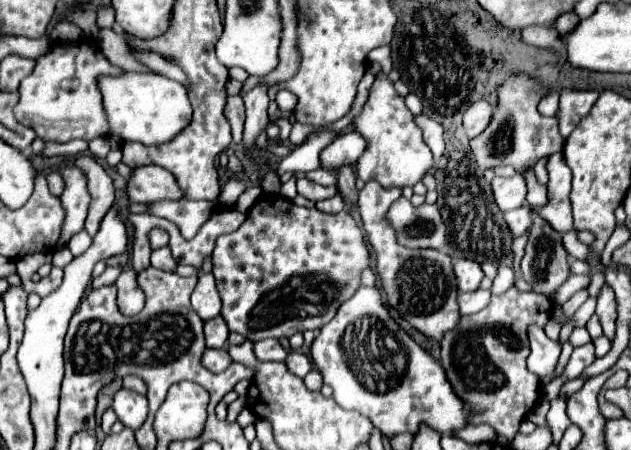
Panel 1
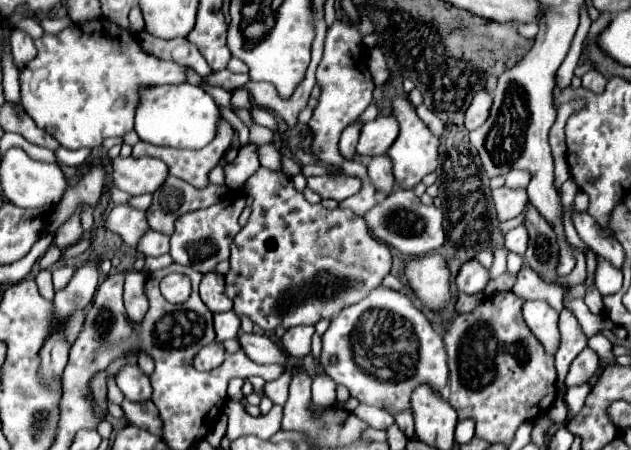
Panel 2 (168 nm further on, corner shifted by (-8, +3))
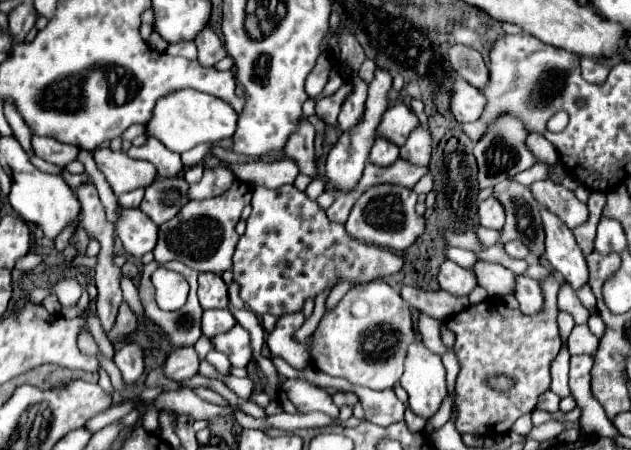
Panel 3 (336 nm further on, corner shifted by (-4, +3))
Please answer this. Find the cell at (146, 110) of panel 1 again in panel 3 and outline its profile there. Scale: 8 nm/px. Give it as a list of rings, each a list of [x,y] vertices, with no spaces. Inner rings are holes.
[[[184,88],[178,92],[166,94],[164,98],[160,98],[156,102],[152,118],[146,124],[146,134],[160,140],[168,150],[182,154],[182,152],[194,148],[196,144],[218,142],[218,140],[234,136],[236,120],[238,120],[238,114],[224,100]]]

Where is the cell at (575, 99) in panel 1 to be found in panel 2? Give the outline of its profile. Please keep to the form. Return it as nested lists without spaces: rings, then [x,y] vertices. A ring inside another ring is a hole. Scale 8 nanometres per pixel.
[[[596,70],[586,72],[586,74],[582,76],[582,86],[588,88],[588,90],[592,90],[592,92],[604,92],[606,82],[608,82],[606,76],[602,76],[602,74],[596,72]]]

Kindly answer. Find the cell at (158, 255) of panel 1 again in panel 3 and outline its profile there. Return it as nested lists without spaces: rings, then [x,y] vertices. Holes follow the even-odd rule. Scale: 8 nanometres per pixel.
[[[120,208],[120,222],[116,222],[116,234],[124,244],[124,250],[136,258],[152,252],[158,242],[158,226],[150,222],[142,210]]]

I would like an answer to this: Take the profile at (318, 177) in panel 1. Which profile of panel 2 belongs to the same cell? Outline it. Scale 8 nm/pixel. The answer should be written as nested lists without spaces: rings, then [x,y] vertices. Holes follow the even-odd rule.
[[[264,144],[258,148],[258,156],[260,156],[260,164],[264,168],[270,168],[270,170],[278,170],[280,172],[280,152],[272,146],[272,144]]]

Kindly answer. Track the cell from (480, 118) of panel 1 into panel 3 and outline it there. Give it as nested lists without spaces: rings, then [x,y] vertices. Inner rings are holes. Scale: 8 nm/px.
[[[462,78],[456,80],[452,94],[452,114],[460,124],[476,122],[484,112],[484,102],[486,98],[484,94],[480,94],[480,90],[470,86]]]

